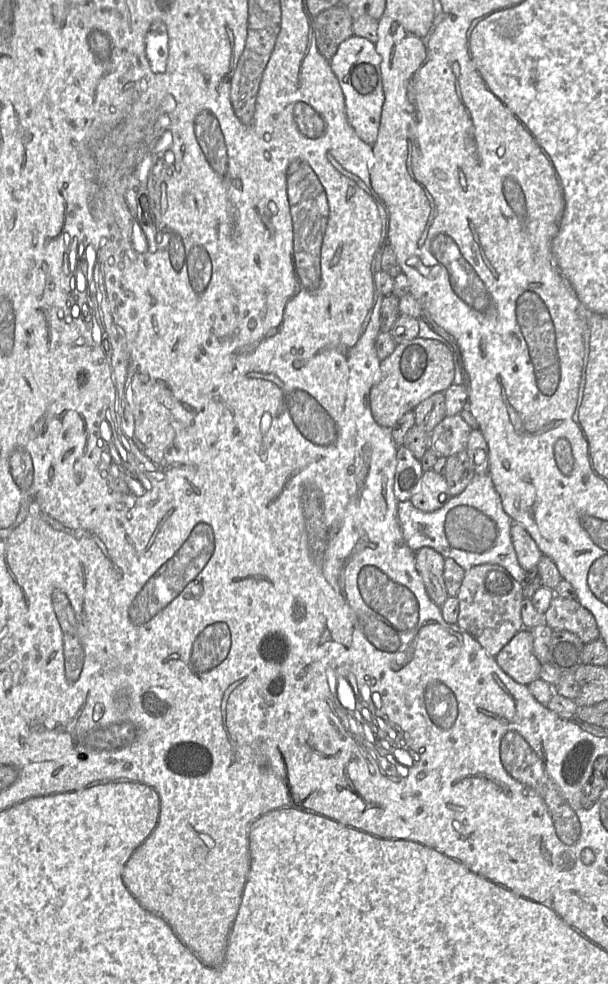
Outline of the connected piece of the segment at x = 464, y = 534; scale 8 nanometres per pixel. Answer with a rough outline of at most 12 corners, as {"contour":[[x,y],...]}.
{"contour":[[475,475],[440,509],[399,501],[414,551],[431,547],[466,571],[527,571],[491,476]]}

